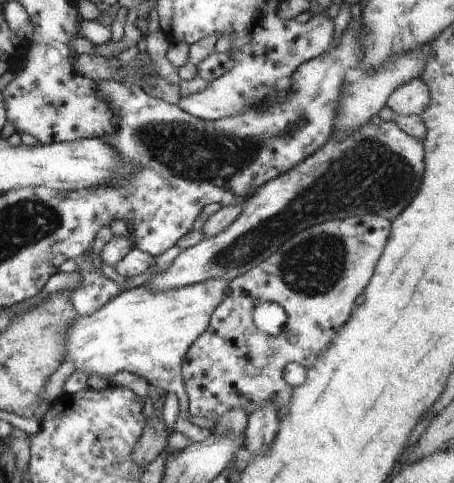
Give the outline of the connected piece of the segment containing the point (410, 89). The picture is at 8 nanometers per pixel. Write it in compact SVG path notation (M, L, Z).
M414 78L400 86L389 99L388 108L397 115L421 117L423 111L430 105L429 89L421 78Z

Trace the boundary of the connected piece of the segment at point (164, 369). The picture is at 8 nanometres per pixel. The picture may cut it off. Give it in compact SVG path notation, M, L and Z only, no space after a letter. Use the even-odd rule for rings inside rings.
M210 280L167 292L152 293L146 286L122 291L91 316L78 315L65 333L64 362L70 362L75 370L87 371L88 375L115 376L126 371L148 381L152 392L175 393L179 400L180 415L188 417L190 403L184 387L181 367L188 350L206 331L218 304L222 303L228 281Z

